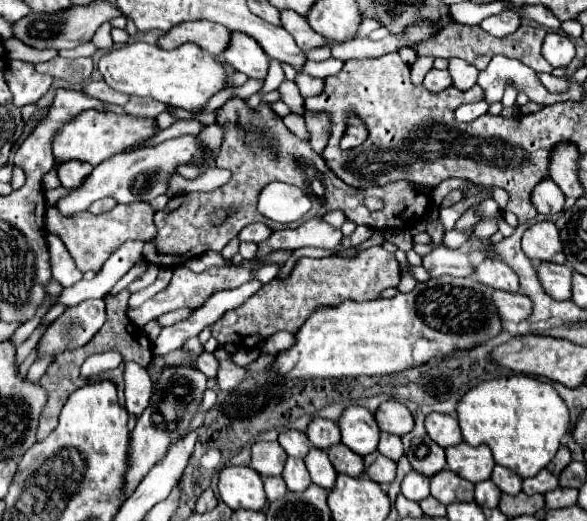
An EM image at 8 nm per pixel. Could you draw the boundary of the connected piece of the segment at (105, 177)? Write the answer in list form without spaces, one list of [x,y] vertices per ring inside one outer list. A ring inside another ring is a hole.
[[[193,135],[169,139],[169,141],[163,141],[155,147],[143,147],[143,149],[137,149],[133,153],[115,155],[115,157],[99,163],[99,167],[95,167],[91,171],[91,175],[87,175],[87,179],[83,181],[83,187],[75,187],[75,191],[67,191],[67,195],[57,201],[55,209],[61,215],[71,217],[71,215],[87,211],[93,201],[103,199],[103,197],[115,197],[119,203],[151,201],[151,199],[165,193],[167,177],[171,173],[175,173],[177,165],[203,161],[203,159],[205,159],[205,153],[201,151],[201,147]]]

